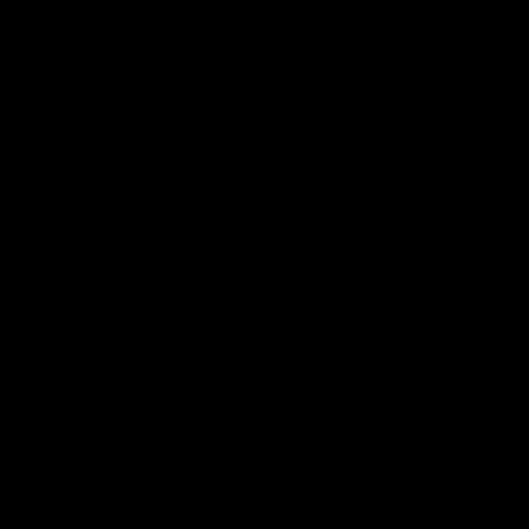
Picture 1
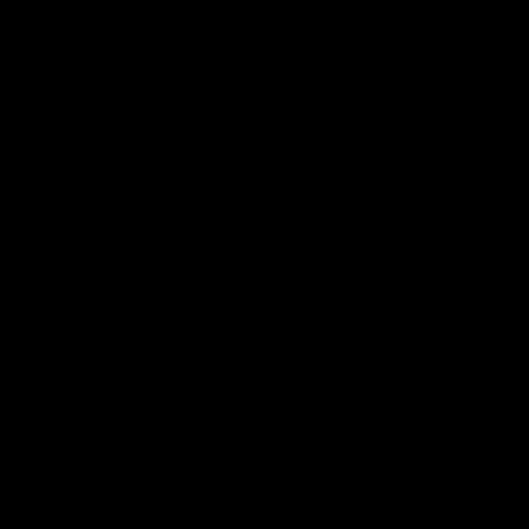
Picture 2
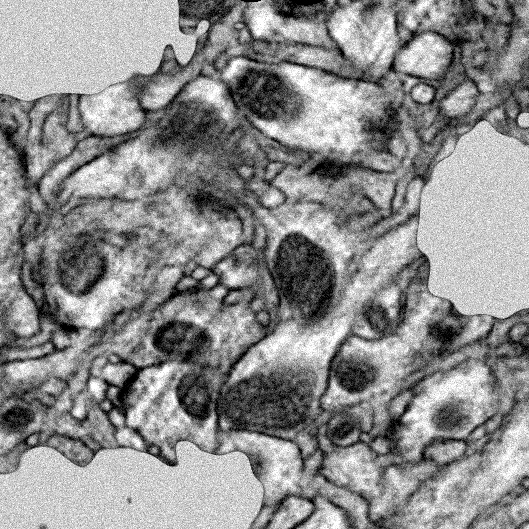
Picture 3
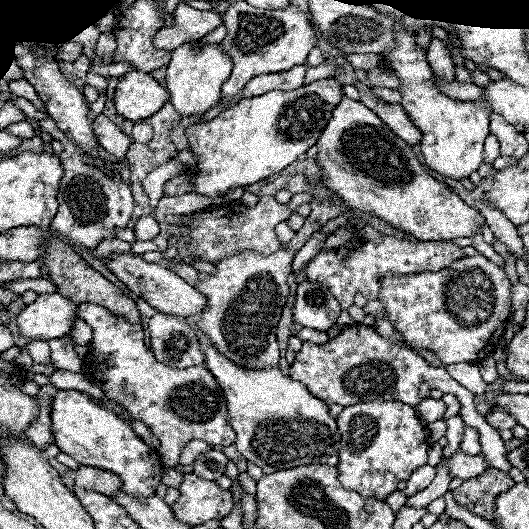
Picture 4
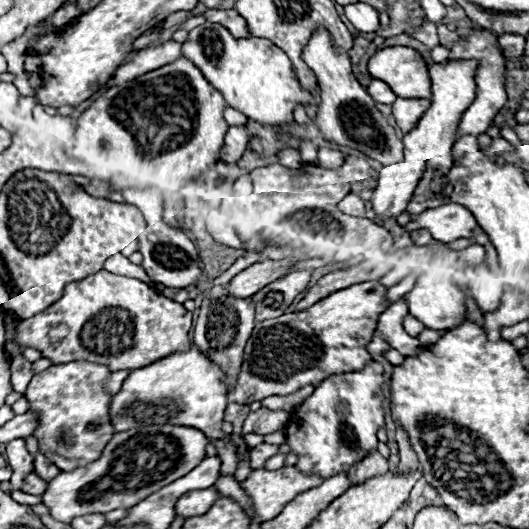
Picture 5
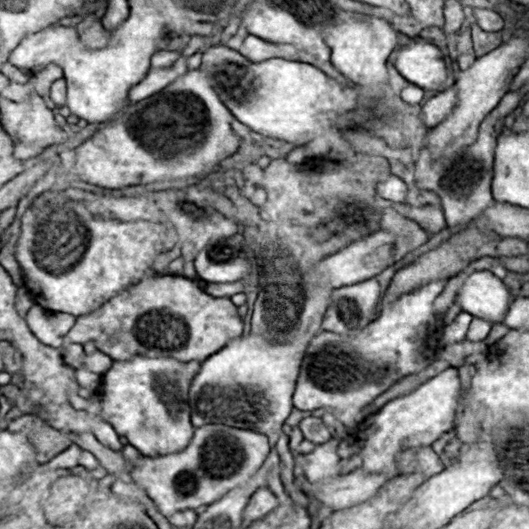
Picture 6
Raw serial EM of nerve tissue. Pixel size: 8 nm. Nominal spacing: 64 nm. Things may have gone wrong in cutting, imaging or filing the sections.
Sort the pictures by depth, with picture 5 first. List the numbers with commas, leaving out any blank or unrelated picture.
5, 6, 4, 3

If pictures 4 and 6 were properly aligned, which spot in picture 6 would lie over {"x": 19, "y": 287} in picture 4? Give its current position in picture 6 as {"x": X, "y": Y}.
{"x": 512, "y": 265}

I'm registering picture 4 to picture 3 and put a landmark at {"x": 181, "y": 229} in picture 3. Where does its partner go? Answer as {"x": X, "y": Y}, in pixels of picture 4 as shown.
{"x": 374, "y": 263}

